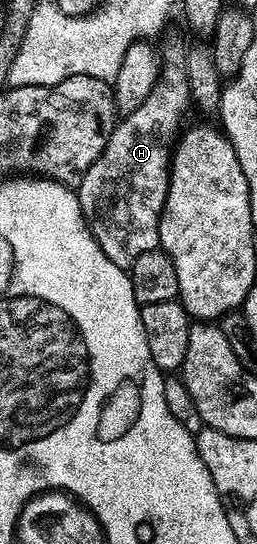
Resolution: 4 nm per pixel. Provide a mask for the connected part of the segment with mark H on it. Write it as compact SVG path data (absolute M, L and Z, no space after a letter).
M186 51L165 52L160 63L160 74L156 85L144 97L144 105L140 109L123 114L115 122L114 131L108 137L100 157L82 175L76 184L76 194L80 201L82 215L94 240L104 249L104 253L117 267L129 269L140 253L148 253L159 246L160 217L166 204L166 194L170 184L170 157L172 144L179 134L178 122L192 100L189 91L188 77L185 73Z

